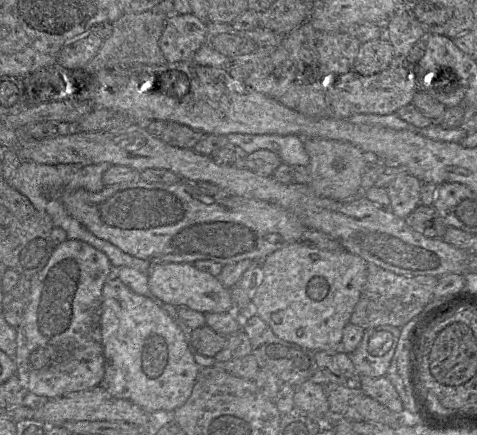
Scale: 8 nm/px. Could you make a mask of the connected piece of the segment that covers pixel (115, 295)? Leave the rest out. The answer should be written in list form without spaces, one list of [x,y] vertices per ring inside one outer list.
[[[114,274],[103,286],[100,327],[105,358],[101,385],[110,395],[131,401],[153,417],[171,414],[186,402],[201,368],[195,362],[183,332],[164,309],[150,298],[134,293]]]

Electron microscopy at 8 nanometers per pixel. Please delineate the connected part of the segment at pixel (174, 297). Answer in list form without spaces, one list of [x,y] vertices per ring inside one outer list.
[[[191,263],[153,265],[148,273],[148,287],[155,297],[176,307],[185,306],[204,314],[234,311],[230,289],[224,287],[217,277]]]

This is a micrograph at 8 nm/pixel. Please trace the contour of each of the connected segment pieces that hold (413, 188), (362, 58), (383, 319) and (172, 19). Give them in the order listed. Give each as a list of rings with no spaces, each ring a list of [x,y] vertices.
[[[410,173],[399,174],[385,189],[392,205],[392,213],[405,219],[420,205],[422,182]]]
[[[383,36],[378,40],[362,43],[353,63],[352,70],[363,76],[386,70],[393,58],[393,47]]]
[[[373,264],[367,265],[367,280],[349,323],[364,330],[385,325],[402,328],[425,313],[424,309],[434,298],[434,289],[439,278],[397,275]]]
[[[193,13],[168,15],[160,38],[166,62],[192,61],[207,35],[207,23]]]

